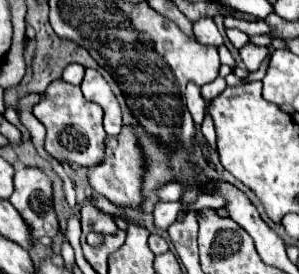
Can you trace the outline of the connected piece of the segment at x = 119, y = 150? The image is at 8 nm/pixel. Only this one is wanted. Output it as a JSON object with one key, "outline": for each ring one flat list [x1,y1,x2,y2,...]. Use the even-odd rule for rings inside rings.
{"outline":[[122,128,120,136,106,136,106,152,100,164,88,168,88,182,90,186,106,196,112,204,116,206,126,206,126,208,140,208,144,196,140,192,142,188,142,178,144,178,144,152,138,144,136,134,130,128]]}

